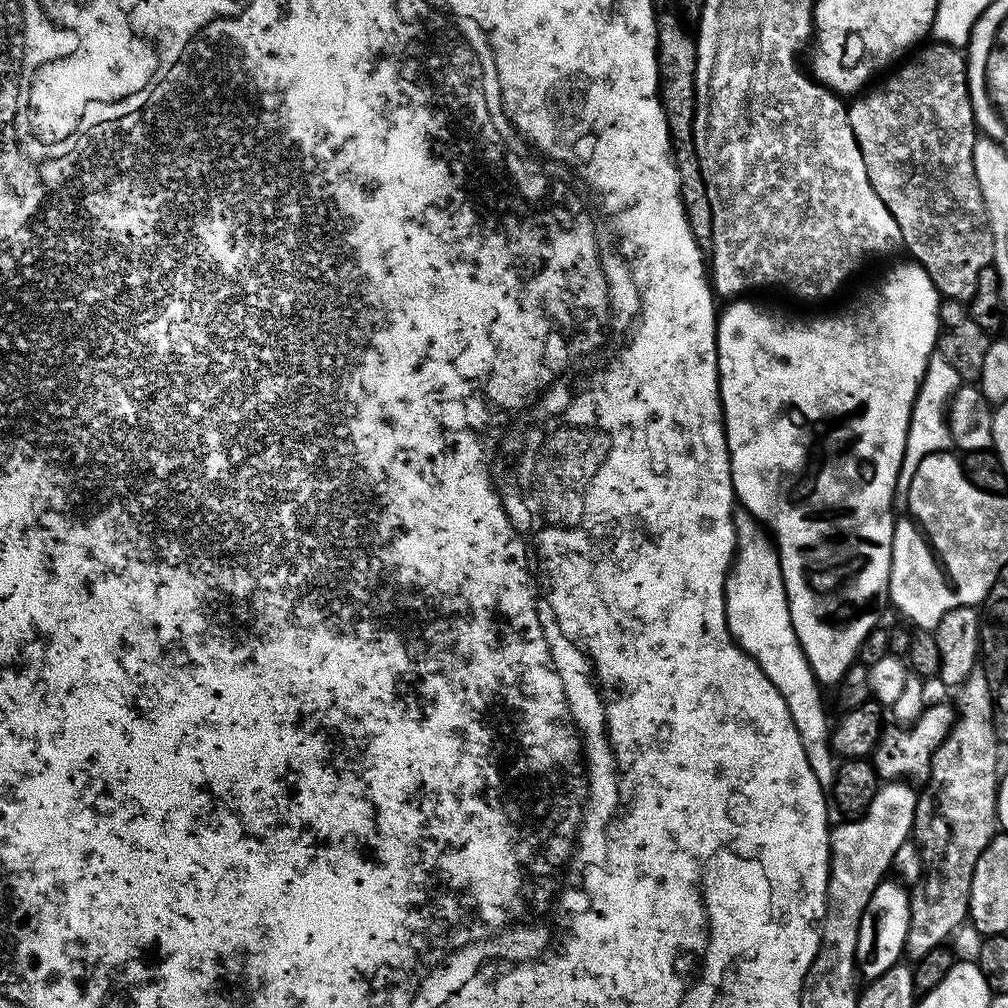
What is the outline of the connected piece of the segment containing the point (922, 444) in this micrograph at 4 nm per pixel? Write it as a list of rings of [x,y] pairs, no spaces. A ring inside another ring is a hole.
[[[939,352],[933,353],[928,361],[928,369],[921,380],[920,392],[917,394],[915,405],[912,408],[907,446],[900,467],[898,482],[896,483],[897,497],[907,497],[914,471],[918,468],[918,463],[921,462],[922,458],[934,452],[947,451],[953,445],[954,441],[947,424],[947,405],[951,395],[961,387],[961,384],[960,375],[946,362],[944,356]]]

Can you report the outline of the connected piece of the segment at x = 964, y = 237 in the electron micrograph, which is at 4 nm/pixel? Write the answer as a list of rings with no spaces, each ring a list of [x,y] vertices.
[[[932,42],[929,48],[923,48],[921,47],[915,53],[917,56],[909,64],[901,63],[899,65],[901,68],[881,88],[857,95],[847,105],[848,121],[854,130],[858,150],[862,150],[862,162],[866,162],[866,174],[870,178],[870,186],[874,186],[874,194],[878,194],[878,198],[882,198],[882,202],[886,206],[886,210],[890,210],[894,222],[898,222],[899,239],[904,240],[905,246],[908,247],[908,252],[912,255],[909,257],[926,269],[941,297],[968,302],[971,301],[974,294],[978,274],[982,274],[982,270],[991,265],[992,255],[994,254],[994,238],[990,234],[990,226],[986,218],[986,206],[982,202],[982,190],[978,186],[978,178],[974,172],[974,148],[978,139],[978,129],[970,102],[970,94],[968,93],[968,62],[965,53],[961,49],[955,48],[953,44]]]

